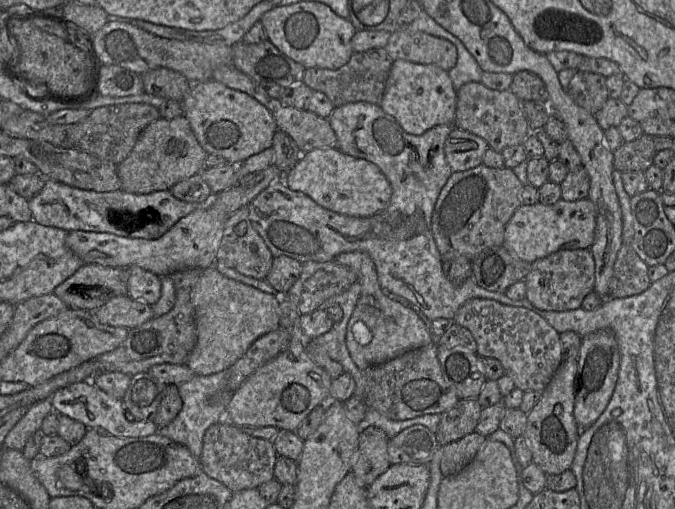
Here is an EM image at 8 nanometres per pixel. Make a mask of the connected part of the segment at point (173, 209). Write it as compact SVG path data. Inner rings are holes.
M46 179L42 190L31 198L29 207L32 220L38 224L69 231L112 233L130 239L156 240L163 236L181 218L192 213L199 205L179 200L170 190L148 194L134 194L122 189L96 192L71 187L53 179ZM140 208L146 208L146 218L139 219Z

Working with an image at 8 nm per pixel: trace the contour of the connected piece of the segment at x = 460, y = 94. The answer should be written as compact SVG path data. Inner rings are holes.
M468 82L457 90L454 125L456 129L481 137L489 148L497 152L508 146L523 144L531 133L522 102L510 90L492 90L481 82Z

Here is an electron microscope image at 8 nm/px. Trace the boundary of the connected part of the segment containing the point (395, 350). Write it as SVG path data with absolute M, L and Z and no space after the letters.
M359 251L342 253L334 262L354 271L361 285L361 293L346 332L346 346L361 371L435 342L432 332L414 311L384 294L375 264L368 254Z

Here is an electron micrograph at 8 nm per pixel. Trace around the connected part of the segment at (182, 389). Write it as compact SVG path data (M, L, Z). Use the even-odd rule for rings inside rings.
M227 371L207 376L195 375L190 381L177 385L183 401L182 409L171 423L158 429L158 434L184 445L194 457L200 459L206 430L225 420L228 395L222 397L220 394L225 390L226 375Z

